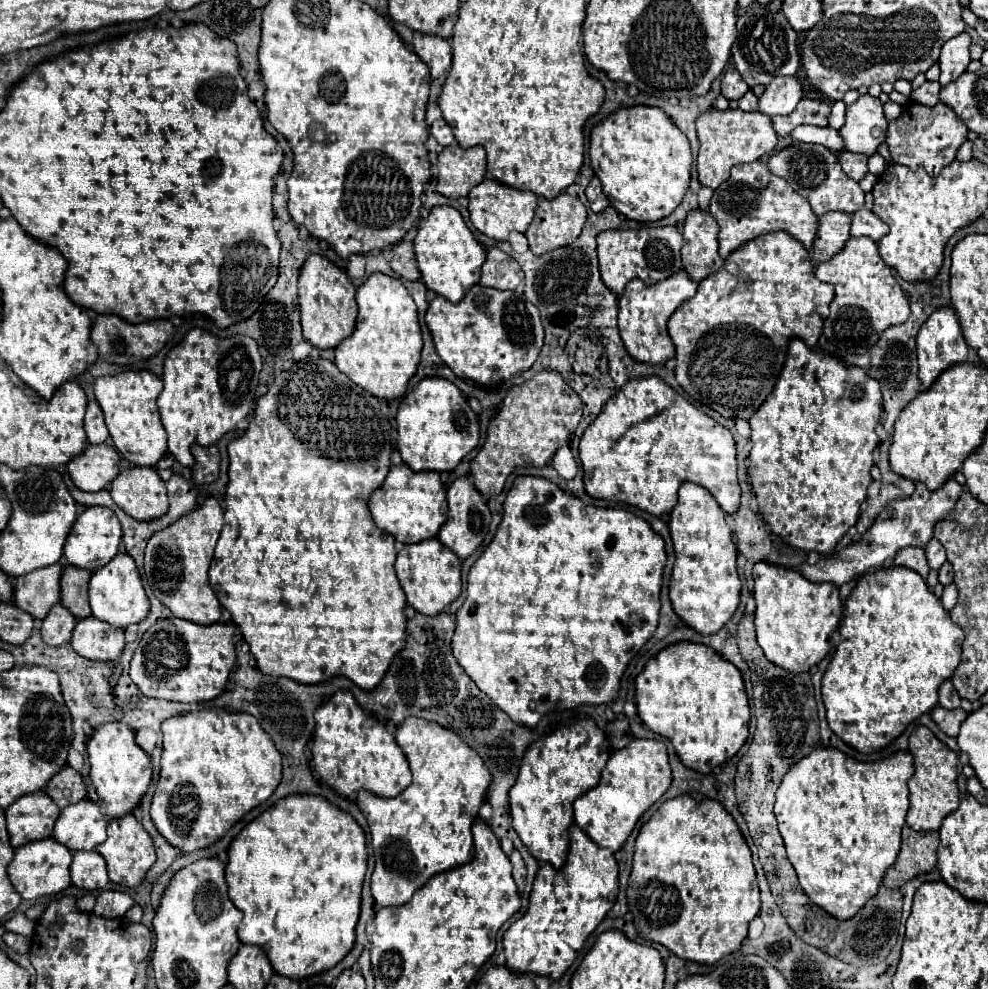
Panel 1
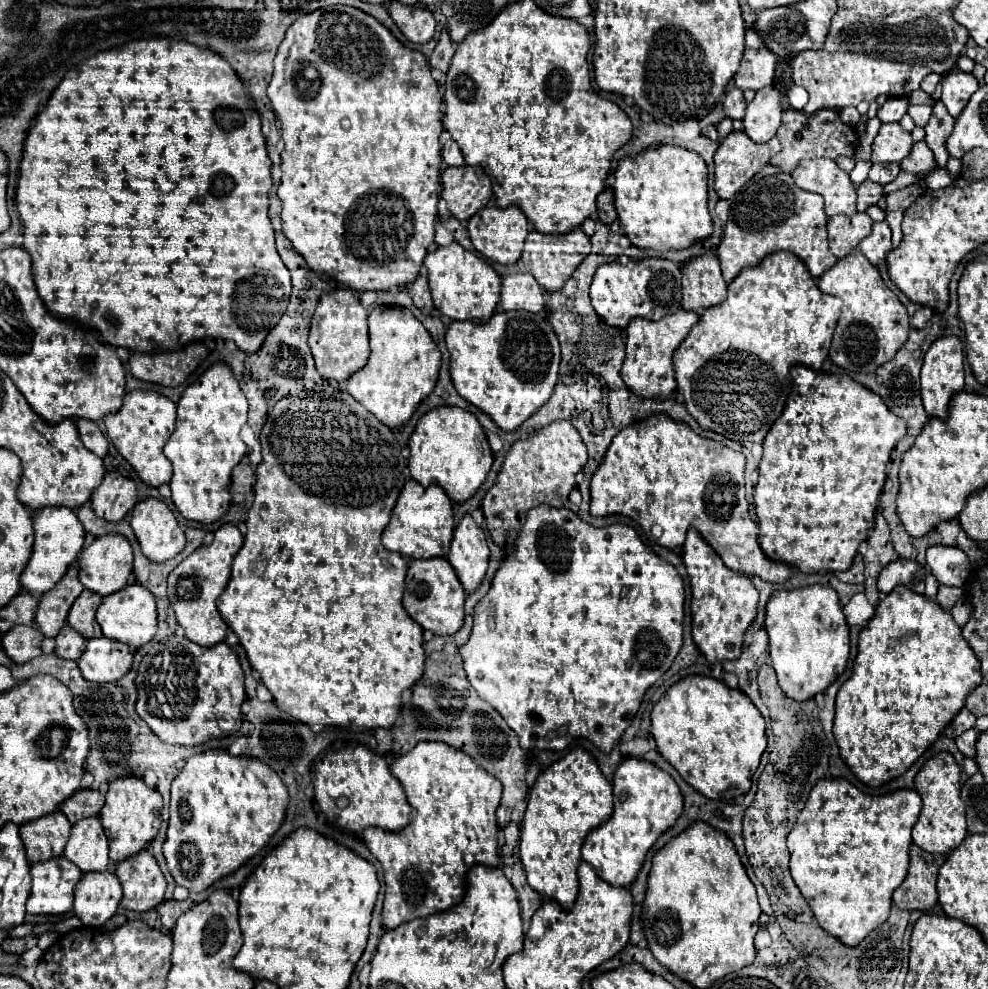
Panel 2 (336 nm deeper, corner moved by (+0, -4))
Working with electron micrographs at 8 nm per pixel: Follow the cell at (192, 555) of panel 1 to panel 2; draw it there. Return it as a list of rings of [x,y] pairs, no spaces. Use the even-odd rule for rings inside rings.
[[[224,523],[216,533],[210,545],[198,547],[192,555],[188,555],[174,571],[168,575],[168,599],[176,613],[178,623],[184,627],[186,637],[202,647],[212,647],[222,643],[228,633],[228,625],[220,617],[218,611],[218,597],[222,595],[228,577],[230,577],[230,563],[232,555],[242,547],[242,533],[234,523]]]

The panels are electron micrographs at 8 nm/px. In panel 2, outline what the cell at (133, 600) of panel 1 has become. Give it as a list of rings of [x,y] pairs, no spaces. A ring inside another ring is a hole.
[[[140,583],[126,585],[124,589],[120,589],[112,595],[106,595],[102,599],[102,605],[98,607],[96,619],[98,619],[104,635],[108,635],[108,639],[122,641],[122,643],[130,645],[132,649],[140,649],[142,645],[146,645],[156,635],[156,601],[154,601],[154,595]]]

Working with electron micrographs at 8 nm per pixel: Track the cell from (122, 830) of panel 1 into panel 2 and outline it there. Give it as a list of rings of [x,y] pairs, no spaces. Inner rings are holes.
[[[142,849],[138,855],[132,855],[130,859],[116,863],[114,873],[124,889],[124,897],[120,901],[124,909],[144,913],[164,901],[166,879],[156,859],[146,849]]]

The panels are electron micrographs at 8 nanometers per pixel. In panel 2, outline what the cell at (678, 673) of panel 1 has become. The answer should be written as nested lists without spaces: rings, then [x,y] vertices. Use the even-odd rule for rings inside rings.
[[[688,675],[674,683],[652,709],[650,733],[660,755],[696,791],[730,801],[750,789],[752,773],[766,749],[764,719],[750,697],[706,675]]]

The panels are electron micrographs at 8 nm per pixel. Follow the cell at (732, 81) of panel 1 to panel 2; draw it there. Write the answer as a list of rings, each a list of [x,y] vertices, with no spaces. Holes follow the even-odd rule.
[[[728,85],[724,93],[724,111],[730,119],[744,119],[746,101],[744,101],[742,91],[736,85]]]

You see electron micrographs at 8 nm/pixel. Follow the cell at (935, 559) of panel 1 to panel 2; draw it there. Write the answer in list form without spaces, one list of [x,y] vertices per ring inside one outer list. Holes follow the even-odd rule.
[[[930,545],[926,549],[926,565],[942,585],[950,587],[964,587],[970,575],[970,561],[958,547]]]

